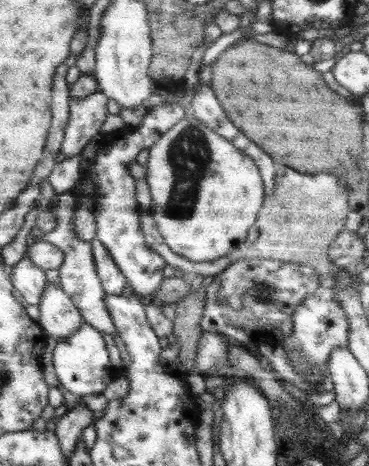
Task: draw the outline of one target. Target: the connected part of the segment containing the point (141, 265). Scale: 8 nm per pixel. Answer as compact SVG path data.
M163 103L148 109L139 126L124 127L117 132L103 135L94 161L84 169L81 178L90 180L96 191L95 238L100 240L120 272L126 277L127 291L144 301L155 302L154 290L158 289L160 281L164 279L162 269L167 263L160 254L146 245L144 234L141 232L141 212L139 212L141 206L136 199L137 182L128 172L128 167L136 161L136 156L142 150L149 151L164 132L184 119L184 115L186 112L179 104Z

